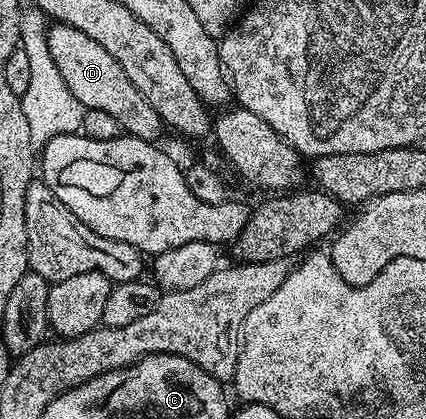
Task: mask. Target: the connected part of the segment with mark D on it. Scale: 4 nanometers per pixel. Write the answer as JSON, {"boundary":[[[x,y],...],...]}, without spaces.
{"boundary":[[[53,22],[47,28],[46,38],[48,52],[58,73],[62,73],[62,79],[66,81],[70,93],[78,97],[85,109],[102,109],[111,113],[117,119],[121,132],[136,139],[144,139],[147,143],[159,140],[159,135],[166,131],[166,124],[160,119],[154,105],[150,105],[150,101],[146,101],[146,97],[134,87],[134,81],[130,81],[126,69],[106,49],[102,49],[98,41],[86,37],[86,33],[70,25],[58,22]]]}

